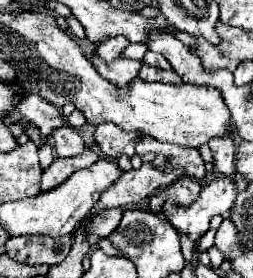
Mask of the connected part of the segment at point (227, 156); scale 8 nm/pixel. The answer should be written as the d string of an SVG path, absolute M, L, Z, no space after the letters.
M219 137L215 141L209 141L209 147L213 151L213 165L217 173L225 177L235 177L235 143L231 137Z

